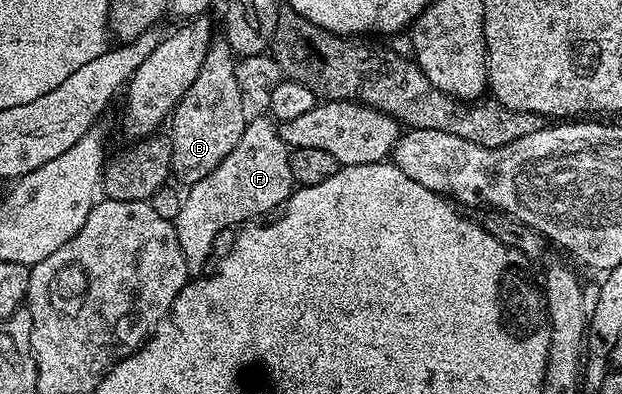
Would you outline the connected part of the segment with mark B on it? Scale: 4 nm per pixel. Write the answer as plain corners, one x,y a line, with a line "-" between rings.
224,39
211,41
208,55
204,55
204,67
200,75
178,100
178,106
168,118
168,143
172,147
173,180
183,181
183,186
194,185
200,179
212,175
220,163
240,143
240,135
246,130
247,117
241,102
242,87
235,69
236,55

